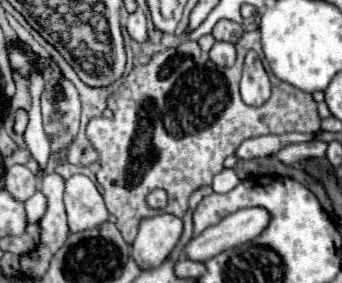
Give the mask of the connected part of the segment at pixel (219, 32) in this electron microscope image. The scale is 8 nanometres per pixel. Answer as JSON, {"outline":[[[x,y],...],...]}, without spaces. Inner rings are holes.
{"outline":[[[228,19],[218,21],[218,23],[214,25],[214,31],[212,31],[212,35],[214,35],[216,41],[230,41],[230,43],[236,43],[236,41],[242,37],[242,33],[244,33],[242,25],[232,23],[232,21],[228,21]]]}

